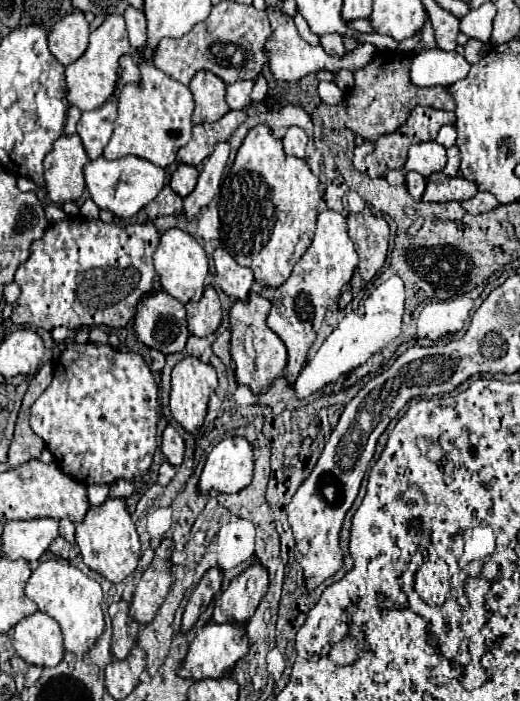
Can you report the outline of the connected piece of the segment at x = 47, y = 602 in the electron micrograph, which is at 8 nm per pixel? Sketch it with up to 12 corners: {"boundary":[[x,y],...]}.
{"boundary":[[61,559],[31,573],[25,595],[87,653],[105,629],[101,585]]}

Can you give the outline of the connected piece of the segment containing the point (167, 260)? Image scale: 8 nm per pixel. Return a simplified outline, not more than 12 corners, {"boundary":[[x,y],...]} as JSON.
{"boundary":[[169,229],[153,255],[161,285],[201,299],[209,263],[195,237]]}

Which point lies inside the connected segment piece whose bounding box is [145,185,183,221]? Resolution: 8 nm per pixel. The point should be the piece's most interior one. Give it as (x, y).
(167, 202)

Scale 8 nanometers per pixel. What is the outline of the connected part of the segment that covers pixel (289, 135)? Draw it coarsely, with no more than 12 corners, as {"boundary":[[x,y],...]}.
{"boundary":[[289,127],[283,137],[287,155],[305,157],[307,133]]}

